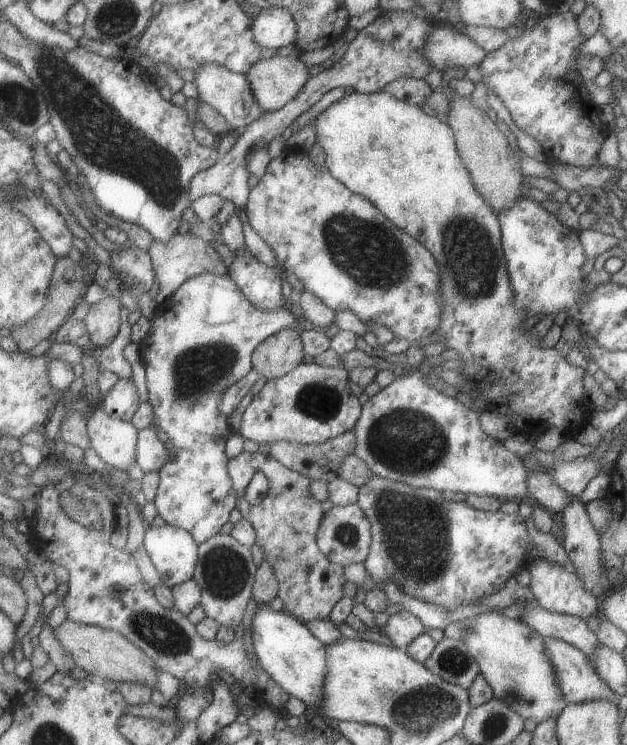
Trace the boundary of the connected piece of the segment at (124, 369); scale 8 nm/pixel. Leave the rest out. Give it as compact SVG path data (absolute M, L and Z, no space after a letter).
M124 319L120 333L106 347L97 349L101 368L103 371L118 373L121 379L133 378L133 370L127 367L123 350L131 344L131 324Z

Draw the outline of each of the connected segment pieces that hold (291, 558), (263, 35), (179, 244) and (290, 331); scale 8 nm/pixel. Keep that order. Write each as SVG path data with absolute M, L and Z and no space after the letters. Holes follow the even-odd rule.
M243 451L236 457L230 458L228 469L232 476L234 487L240 494L240 504L238 507L241 509L244 518L249 520L255 527L258 536L256 544L263 550L264 559L269 561L279 579L279 597L284 602L284 609L293 613L304 623L315 619L329 619L332 610L345 596L343 586L348 582L348 578L346 577L346 568L343 565L334 563L320 549L318 537L326 512L323 512L323 504L311 494L311 482L313 482L313 479L309 475L291 470L273 455L261 454L259 451ZM261 476L269 478L270 493L263 502L253 505L244 496L250 486L254 485L257 478Z
M269 7L255 19L254 31L257 42L263 48L283 48L295 44L298 24L293 13L283 7Z
M191 230L186 233L177 233L167 242L155 241L148 252L152 256L156 279L158 280L158 292L155 297L157 304L169 301L172 296L190 278L203 273L215 273L216 275L229 275L230 268L223 262L223 256L215 250L211 244L211 237L203 238Z
M289 327L266 338L255 349L252 363L267 379L274 379L293 372L305 354L301 328Z

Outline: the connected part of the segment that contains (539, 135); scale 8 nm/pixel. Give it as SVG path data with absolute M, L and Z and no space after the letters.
M570 11L541 18L530 30L519 27L516 39L507 40L493 52L488 52L479 64L481 81L504 104L510 112L514 124L529 134L540 145L547 158L561 162L563 165L589 168L599 165L596 161L601 143L610 130L599 121L600 109L585 89L582 78L574 67L575 48L585 38L579 32L576 16Z

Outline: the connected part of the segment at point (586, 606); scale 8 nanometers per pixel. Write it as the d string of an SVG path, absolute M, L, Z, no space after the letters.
M535 558L527 567L527 570L530 576L528 587L534 596L536 604L543 607L543 610L550 613L559 613L560 615L573 615L584 621L587 618L591 618L591 616L596 618L601 616L597 609L599 608L597 600L588 590L584 589L584 586L574 572L568 572L567 569L559 566L559 564L542 558Z

